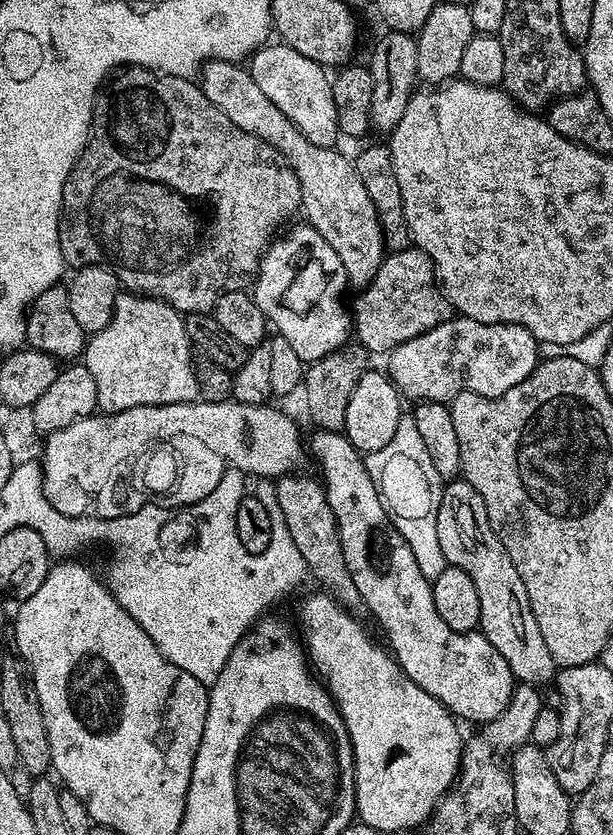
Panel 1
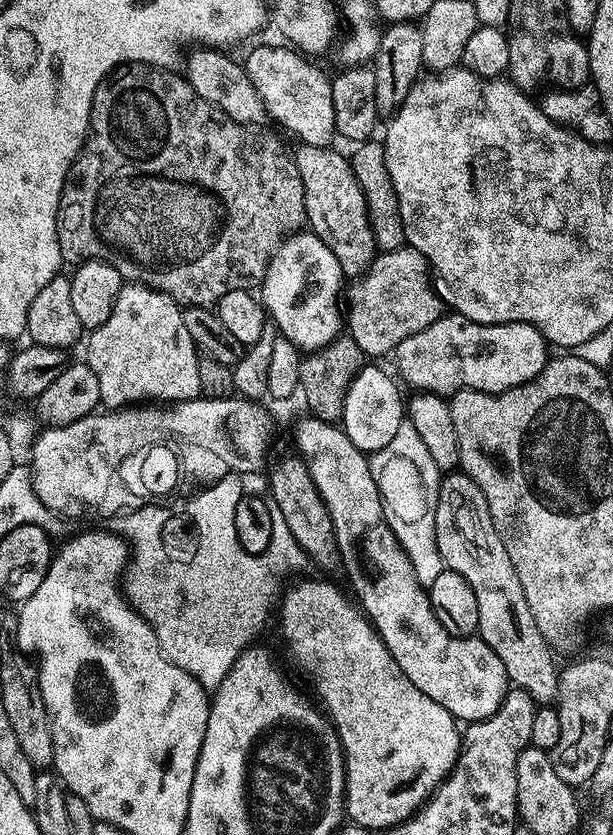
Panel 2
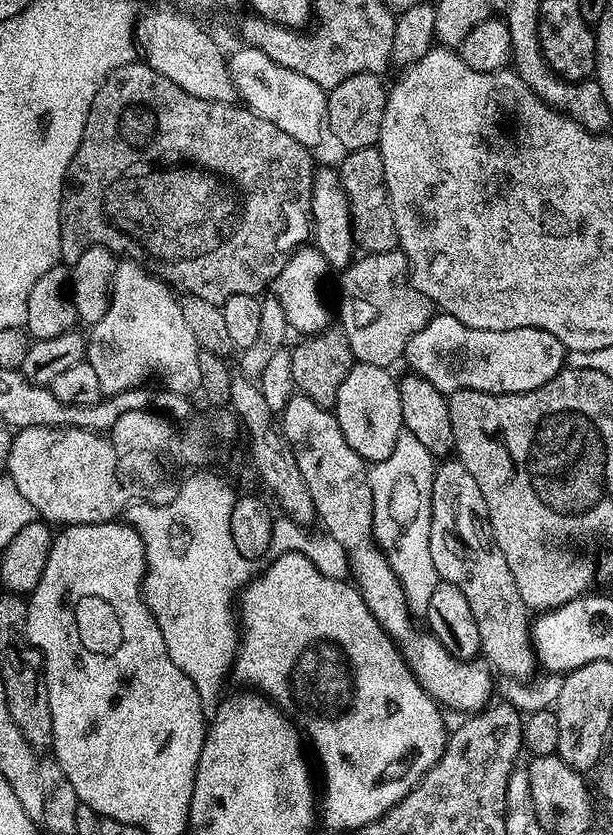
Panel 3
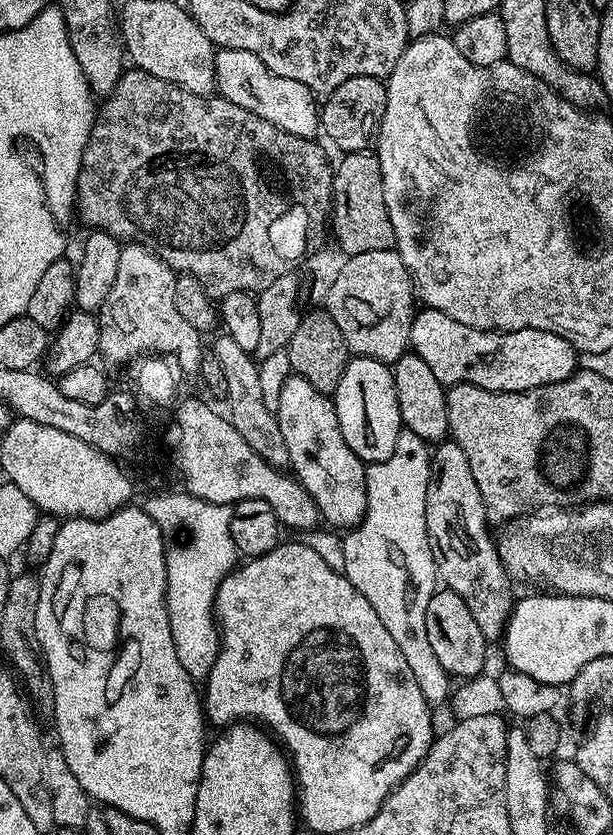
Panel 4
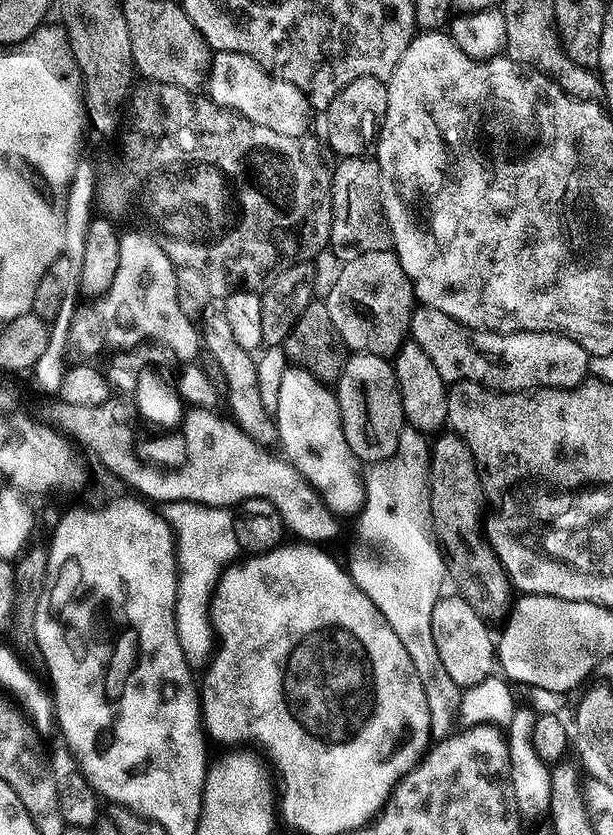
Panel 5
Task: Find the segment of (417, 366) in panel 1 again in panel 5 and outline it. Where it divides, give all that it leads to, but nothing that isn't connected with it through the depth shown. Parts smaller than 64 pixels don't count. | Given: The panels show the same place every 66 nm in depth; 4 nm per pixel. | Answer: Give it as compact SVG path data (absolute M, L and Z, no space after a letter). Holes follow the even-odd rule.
M416 306L412 309L410 339L426 350L430 362L434 362L445 382L473 380L494 392L526 392L537 388L577 388L590 376L588 352L578 342L557 332L485 332L467 328L450 318L450 314L442 314L442 310Z

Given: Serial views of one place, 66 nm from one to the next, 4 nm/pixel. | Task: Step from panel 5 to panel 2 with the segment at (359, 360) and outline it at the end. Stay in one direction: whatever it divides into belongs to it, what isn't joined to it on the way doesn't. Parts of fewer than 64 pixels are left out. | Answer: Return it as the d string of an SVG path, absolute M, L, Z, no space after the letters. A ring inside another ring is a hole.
M366 366L354 378L346 394L342 427L350 442L354 442L354 446L358 446L358 450L366 454L377 452L382 450L382 446L389 445L390 438L398 434L398 426L405 423L406 400L403 395L400 397L401 385L393 380L382 369Z

